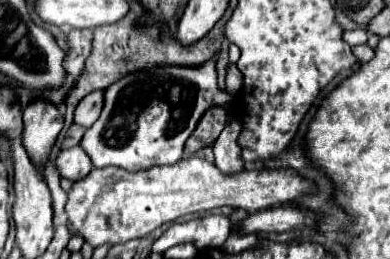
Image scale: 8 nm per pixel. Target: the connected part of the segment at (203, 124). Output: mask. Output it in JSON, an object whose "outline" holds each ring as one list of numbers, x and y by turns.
{"outline":[[215,105,213,109,207,109,207,113,197,123,197,129,191,133,189,141,185,143,185,155,193,155,197,149,203,149,207,145,213,145,213,141,219,137,227,123,227,109]]}

